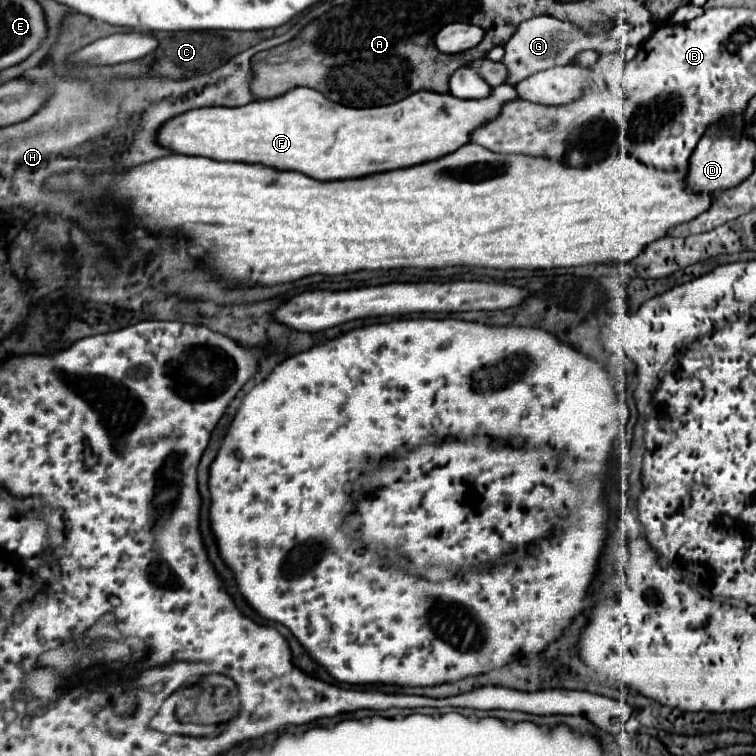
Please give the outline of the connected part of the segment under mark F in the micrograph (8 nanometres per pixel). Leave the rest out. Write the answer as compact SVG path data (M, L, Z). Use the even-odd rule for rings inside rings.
M498 85L494 87L492 95L486 99L456 99L450 93L436 95L432 91L420 91L410 95L398 103L384 105L384 107L368 107L368 109L348 109L344 105L336 105L318 91L308 87L296 87L286 95L276 99L258 99L250 101L242 107L204 107L180 113L168 123L164 123L158 133L156 141L164 149L182 155L202 155L214 161L238 161L238 163L252 163L264 165L276 171L300 171L312 179L348 179L348 175L372 175L372 171L392 171L396 167L410 167L416 163L424 163L428 159L444 157L464 143L470 141L470 133L500 111L498 107L504 101L516 99L514 85Z

